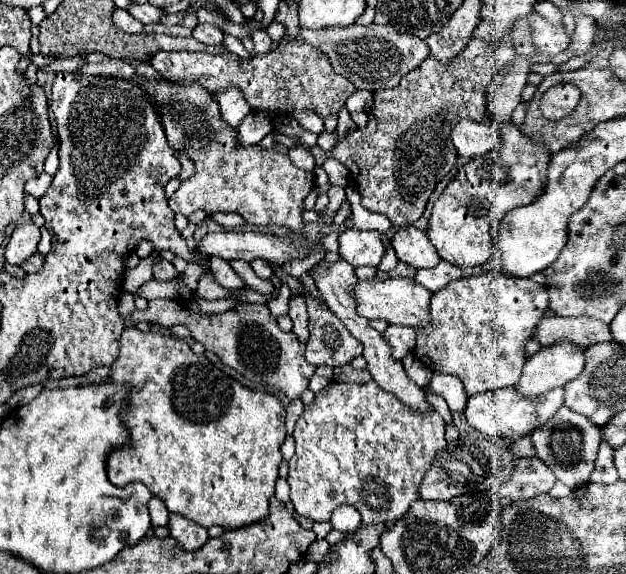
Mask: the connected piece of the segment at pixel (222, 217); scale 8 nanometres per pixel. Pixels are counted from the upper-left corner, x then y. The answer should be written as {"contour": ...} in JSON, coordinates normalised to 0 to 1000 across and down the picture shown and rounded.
{"contour":[[[337,371],[334,378],[337,378],[343,389],[356,392],[356,395],[363,395],[363,399],[369,399],[369,395],[382,395],[382,392],[388,389],[388,378],[372,375],[372,371]]]}

